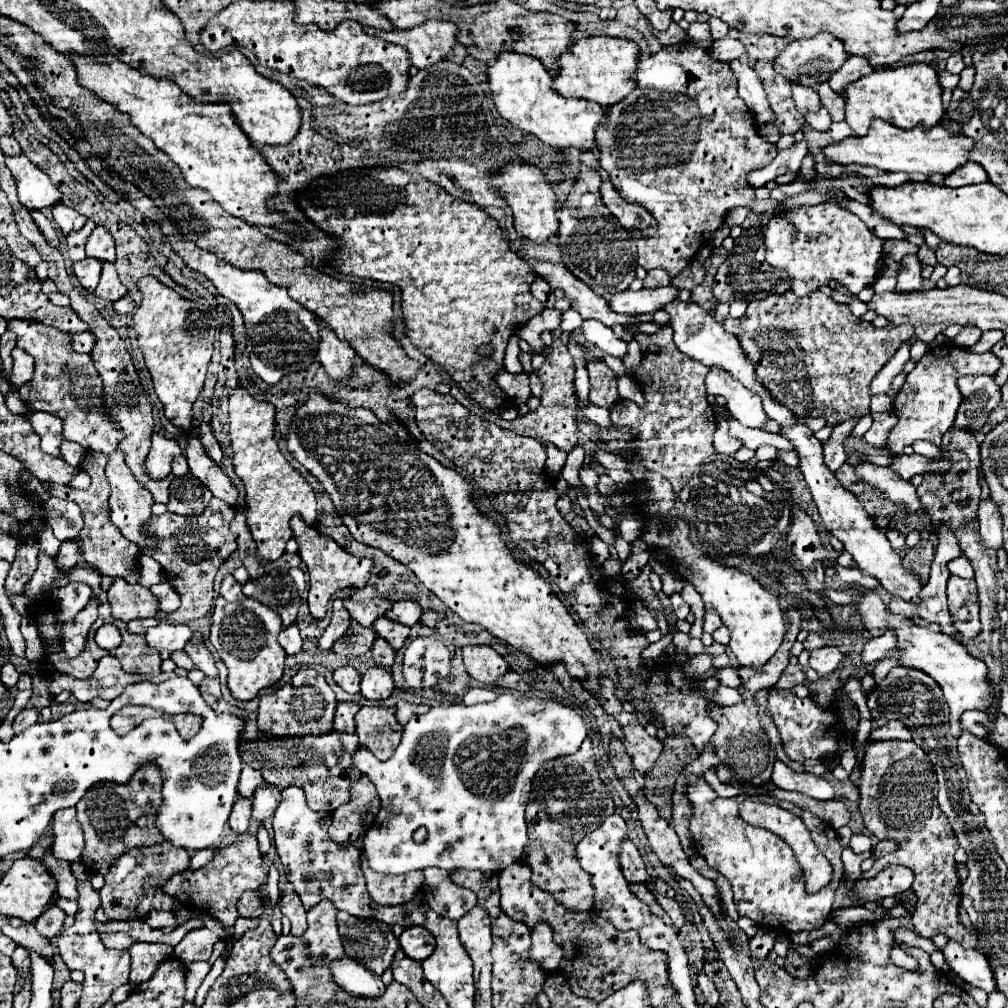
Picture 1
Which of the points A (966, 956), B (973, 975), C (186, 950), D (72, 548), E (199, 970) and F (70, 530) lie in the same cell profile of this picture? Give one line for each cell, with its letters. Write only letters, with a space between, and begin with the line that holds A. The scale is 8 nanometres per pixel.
A B
C
D
E
F

